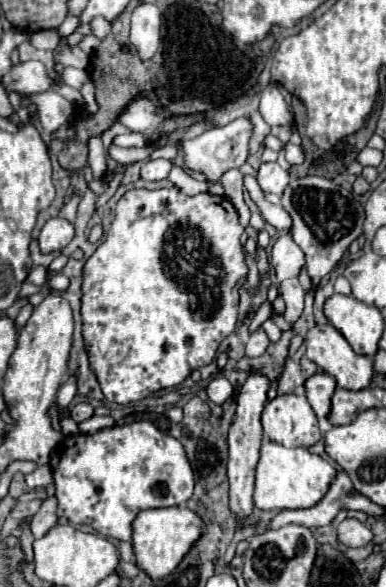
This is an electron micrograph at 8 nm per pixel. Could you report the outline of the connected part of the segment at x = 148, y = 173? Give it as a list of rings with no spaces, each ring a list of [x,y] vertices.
[[[147,160],[141,166],[141,178],[147,182],[155,182],[155,180],[163,180],[169,176],[171,172],[171,162],[169,160]]]

